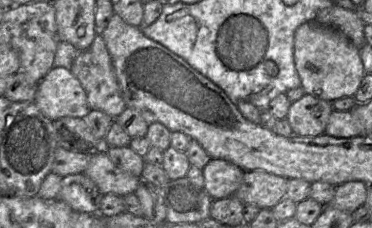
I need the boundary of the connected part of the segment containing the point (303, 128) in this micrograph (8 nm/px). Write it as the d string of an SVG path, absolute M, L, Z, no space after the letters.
M305 94L291 104L286 118L295 135L314 137L325 133L333 110L332 102Z

